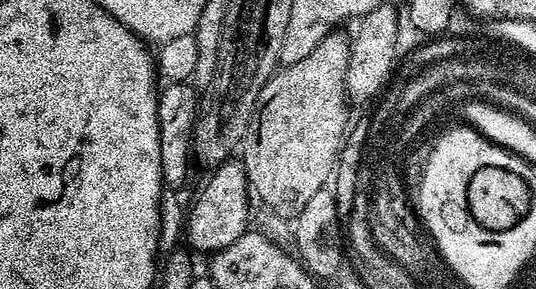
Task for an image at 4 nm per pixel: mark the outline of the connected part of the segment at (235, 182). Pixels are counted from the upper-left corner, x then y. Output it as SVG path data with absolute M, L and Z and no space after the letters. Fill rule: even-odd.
M241 161L222 162L210 174L213 175L206 180L205 187L198 192L197 199L189 210L189 223L185 226L190 244L204 256L212 256L227 248L227 244L235 244L235 240L247 232L248 226L245 225L249 222L249 198L251 199L249 178Z

